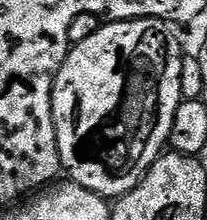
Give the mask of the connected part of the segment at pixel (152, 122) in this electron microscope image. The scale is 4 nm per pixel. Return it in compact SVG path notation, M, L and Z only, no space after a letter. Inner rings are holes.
M123 19L99 26L98 31L92 33L92 37L88 37L88 41L80 41L71 46L69 53L66 54L64 65L54 78L54 92L52 93L52 117L56 129L58 152L62 158L62 171L70 174L67 175L69 182L79 183L84 189L102 196L107 201L116 201L130 192L146 176L148 169L158 160L159 155L167 150L172 133L172 117L176 117L176 109L183 100L180 93L180 69L184 52L182 52L182 43L174 31L177 30L165 19Z

